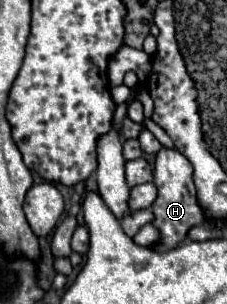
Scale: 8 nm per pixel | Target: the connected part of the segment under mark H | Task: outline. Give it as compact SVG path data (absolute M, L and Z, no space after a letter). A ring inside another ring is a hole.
M161 147L157 151L155 181L153 183L159 189L159 195L157 195L155 203L151 205L151 209L155 213L153 225L161 231L161 241L155 243L155 249L169 251L169 249L175 249L187 237L187 231L193 225L205 223L205 215L197 203L197 193L195 193L195 185L193 185L193 167L179 151L167 149L167 147Z

